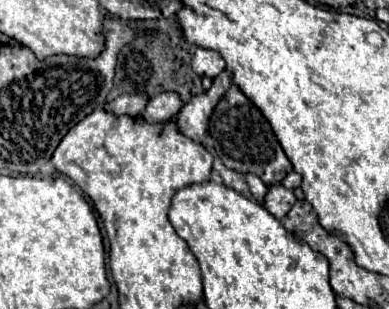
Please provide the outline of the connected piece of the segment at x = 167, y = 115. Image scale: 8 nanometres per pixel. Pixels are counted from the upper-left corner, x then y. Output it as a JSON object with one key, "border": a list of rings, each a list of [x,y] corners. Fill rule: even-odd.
{"border":[[[160,93],[158,97],[150,99],[146,109],[138,115],[146,123],[164,123],[172,119],[182,107],[182,101],[176,93]]]}

